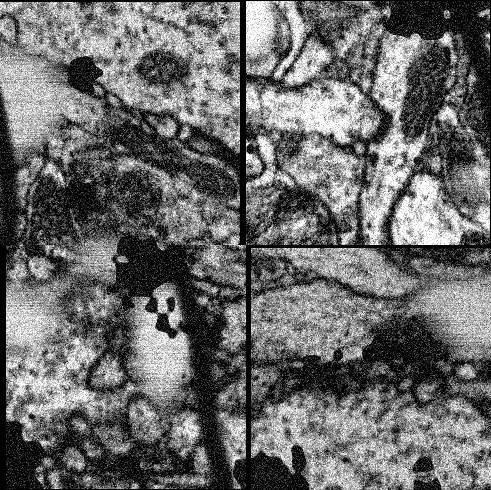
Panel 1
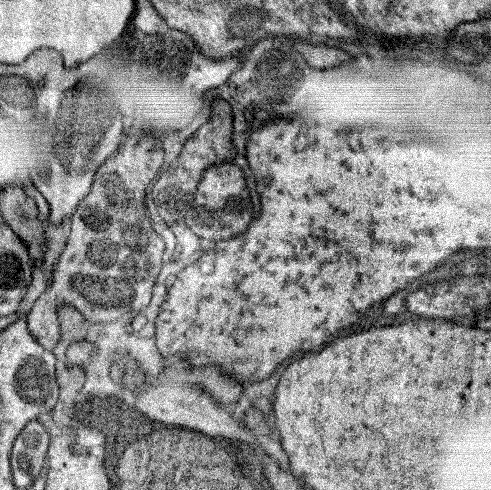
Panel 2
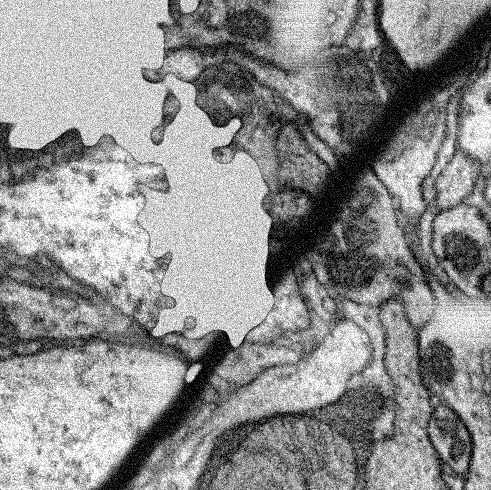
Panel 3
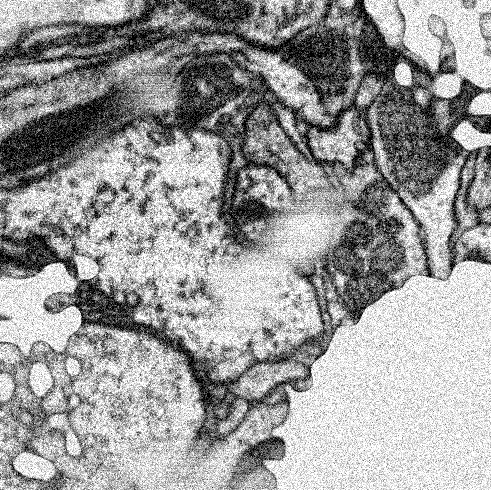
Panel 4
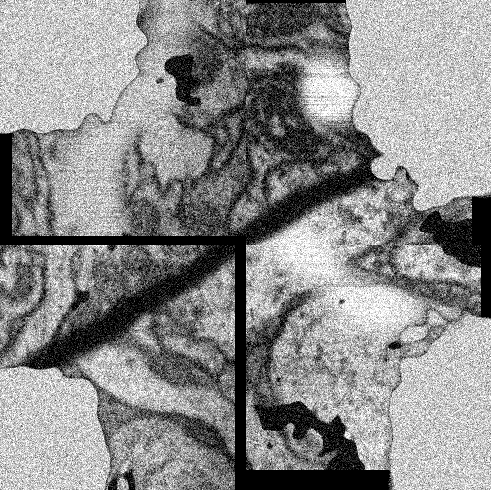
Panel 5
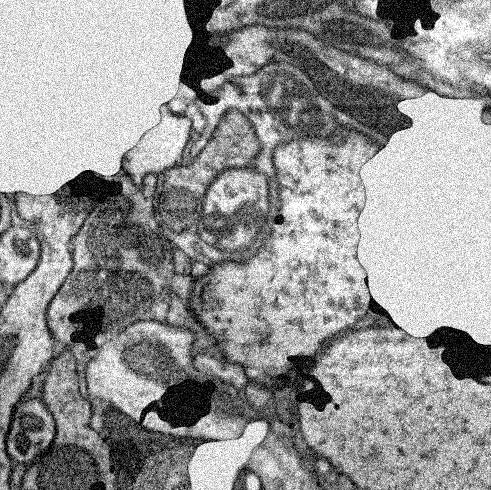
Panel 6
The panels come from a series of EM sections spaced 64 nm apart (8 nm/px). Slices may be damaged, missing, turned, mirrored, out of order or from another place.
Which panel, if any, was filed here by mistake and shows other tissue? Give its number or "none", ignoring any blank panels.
1

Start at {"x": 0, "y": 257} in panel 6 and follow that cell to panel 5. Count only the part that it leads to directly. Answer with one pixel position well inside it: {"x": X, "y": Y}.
{"x": 17, "y": 286}

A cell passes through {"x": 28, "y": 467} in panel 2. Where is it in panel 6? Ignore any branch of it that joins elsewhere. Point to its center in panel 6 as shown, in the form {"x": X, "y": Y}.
{"x": 33, "y": 431}

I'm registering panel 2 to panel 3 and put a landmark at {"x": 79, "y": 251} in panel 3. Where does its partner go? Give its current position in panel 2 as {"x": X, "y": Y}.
{"x": 425, "y": 239}

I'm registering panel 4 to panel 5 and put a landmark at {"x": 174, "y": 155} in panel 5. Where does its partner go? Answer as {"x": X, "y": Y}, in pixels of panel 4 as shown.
{"x": 341, "y": 144}

